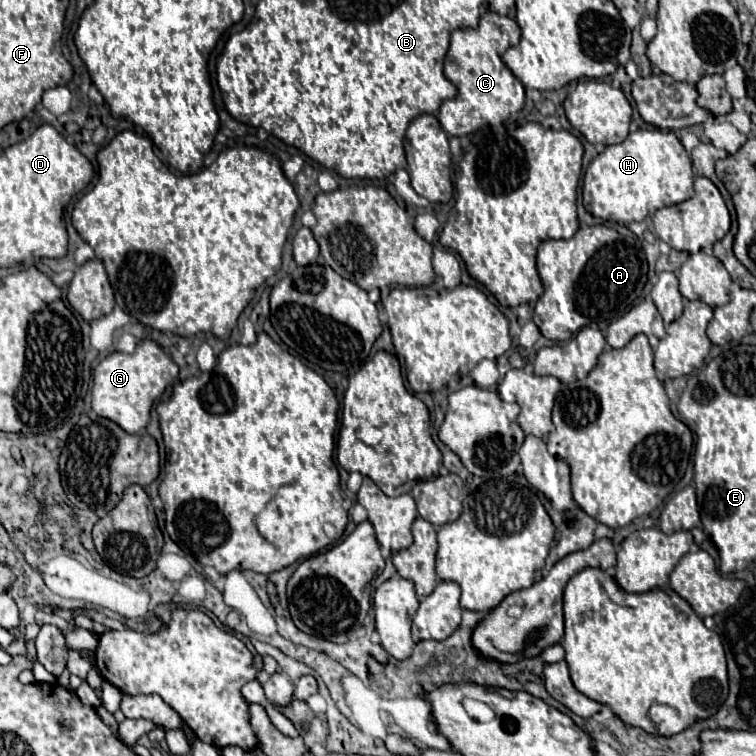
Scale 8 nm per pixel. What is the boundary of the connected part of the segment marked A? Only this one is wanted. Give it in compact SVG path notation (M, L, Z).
M606 225L580 227L572 239L544 241L538 247L538 273L544 292L534 307L534 323L552 341L566 341L596 321L622 317L646 283L646 257L636 237L624 237Z

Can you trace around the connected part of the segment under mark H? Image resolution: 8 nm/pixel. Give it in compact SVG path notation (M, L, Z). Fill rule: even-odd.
M640 129L594 157L584 175L584 207L598 219L628 225L642 221L656 209L690 199L694 195L692 181L690 155L674 131Z

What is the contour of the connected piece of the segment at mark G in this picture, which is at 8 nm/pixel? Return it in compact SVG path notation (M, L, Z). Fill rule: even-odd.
M142 339L136 345L134 353L110 353L100 361L94 371L94 385L92 385L92 411L100 417L106 417L118 423L128 433L138 433L150 421L150 409L154 399L162 395L168 381L178 375L178 365L172 361L170 355L162 351L150 339Z

